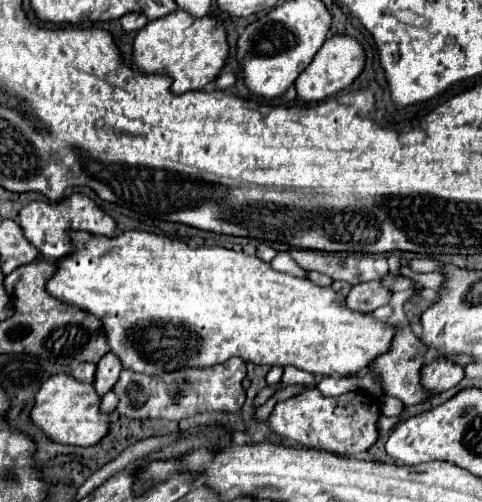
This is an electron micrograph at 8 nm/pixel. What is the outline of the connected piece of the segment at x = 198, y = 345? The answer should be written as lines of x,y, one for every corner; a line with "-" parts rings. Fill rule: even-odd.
69,230
69,240
71,240
73,252
55,262
55,274
47,280
47,290
59,302
65,302
65,304
77,306
89,314
95,314
103,324
103,332
105,332
111,352
121,360
123,368
129,368
133,372
141,372
147,376
159,376
159,374
171,374
181,368
207,368
207,366
221,364
221,362
229,360
231,356
239,356
243,360
251,360
253,364
269,364
269,366
291,364
299,370
319,374
319,376
353,376
353,374
365,370
371,364
371,360
375,360
379,354
389,350
389,344
393,340
393,326
373,320
371,314
351,312
345,306
345,296
341,296
339,292
331,290
331,288
315,286
307,278
297,278
291,274
277,272
267,262
259,260
257,256
247,256
243,252
227,250
221,246
191,248
183,240
167,238
167,236
143,232
143,230
131,230
131,232
127,230
127,232
121,232
113,238
97,236
97,234
89,234
89,232
81,232
81,230

